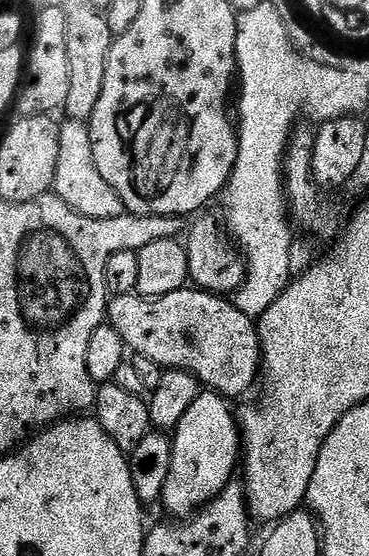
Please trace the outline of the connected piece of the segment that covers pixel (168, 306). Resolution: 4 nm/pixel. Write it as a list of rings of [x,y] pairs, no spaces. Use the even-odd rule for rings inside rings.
[[[202,289],[174,291],[165,297],[145,299],[142,295],[116,295],[108,302],[106,318],[124,343],[134,354],[157,361],[164,369],[185,371],[194,375],[204,388],[210,389],[228,401],[242,400],[251,386],[256,386],[261,375],[263,353],[259,349],[259,328],[256,320],[250,319],[235,307],[230,298]]]

